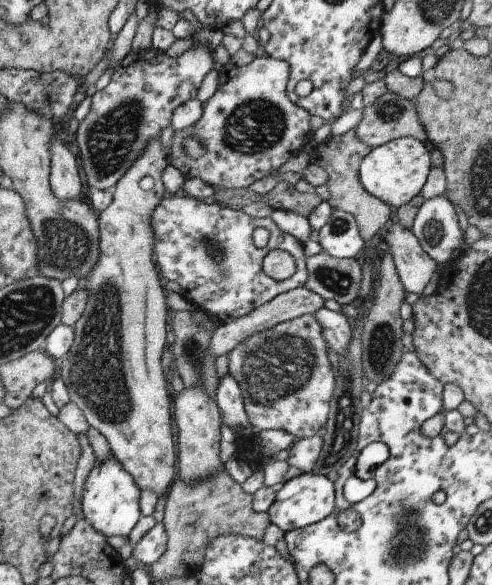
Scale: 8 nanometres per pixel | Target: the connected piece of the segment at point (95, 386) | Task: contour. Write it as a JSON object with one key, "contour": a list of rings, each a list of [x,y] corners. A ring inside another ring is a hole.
{"contour":[[[159,138],[154,141],[149,141],[145,152],[130,166],[129,170],[120,181],[115,185],[114,194],[111,196],[111,204],[98,214],[97,226],[99,229],[99,258],[97,264],[92,268],[92,271],[84,278],[80,284],[82,288],[88,292],[87,304],[78,321],[72,326],[73,342],[68,353],[57,361],[56,375],[62,380],[66,388],[69,402],[75,404],[82,416],[86,419],[88,427],[98,431],[106,439],[110,447],[111,456],[120,464],[120,467],[132,478],[134,485],[140,490],[154,490],[159,496],[161,493],[166,494],[170,484],[174,482],[174,429],[171,422],[171,413],[168,406],[171,404],[170,396],[172,391],[168,387],[165,380],[165,372],[160,366],[161,357],[164,356],[164,350],[168,345],[166,340],[166,319],[169,310],[165,306],[164,291],[162,288],[162,278],[157,272],[157,268],[153,262],[152,244],[153,233],[149,228],[149,215],[156,207],[156,204],[165,196],[165,189],[161,182],[161,173],[167,166],[166,150],[162,149],[159,144]]]}

